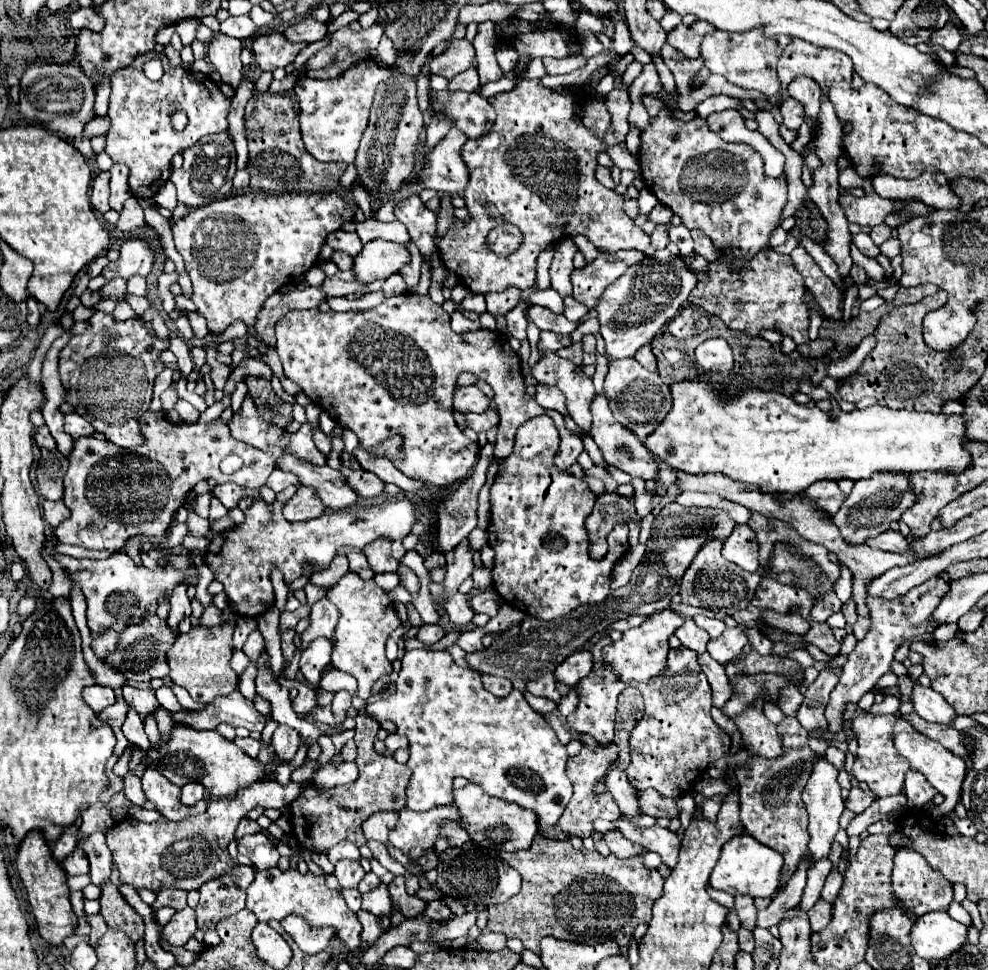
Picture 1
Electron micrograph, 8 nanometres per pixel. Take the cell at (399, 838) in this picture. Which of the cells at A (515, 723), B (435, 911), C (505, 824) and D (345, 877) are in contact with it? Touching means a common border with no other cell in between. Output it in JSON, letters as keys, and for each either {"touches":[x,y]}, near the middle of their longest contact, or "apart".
{"A":{"touches":[427,809]},"B":"apart","C":{"touches":[460,814]},"D":"apart"}

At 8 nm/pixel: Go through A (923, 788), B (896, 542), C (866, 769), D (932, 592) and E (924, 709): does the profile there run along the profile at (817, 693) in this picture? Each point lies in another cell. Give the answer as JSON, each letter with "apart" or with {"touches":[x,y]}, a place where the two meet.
{"A":"apart","B":"apart","C":"apart","D":{"touches":[828,702]},"E":"apart"}

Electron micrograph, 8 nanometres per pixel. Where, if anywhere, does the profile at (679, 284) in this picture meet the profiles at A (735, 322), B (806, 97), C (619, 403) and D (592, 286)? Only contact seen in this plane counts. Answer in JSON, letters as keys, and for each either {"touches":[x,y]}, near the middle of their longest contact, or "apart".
{"A":{"touches":[693,287]},"B":"apart","C":{"touches":[621,359]},"D":{"touches":[616,279]}}

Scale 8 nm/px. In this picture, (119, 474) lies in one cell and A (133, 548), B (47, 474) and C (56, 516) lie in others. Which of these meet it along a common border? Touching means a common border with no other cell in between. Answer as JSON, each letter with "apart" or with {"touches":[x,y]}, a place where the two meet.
{"A":{"touches":[137,536]},"B":{"touches":[64,476]},"C":{"touches":[68,511]}}

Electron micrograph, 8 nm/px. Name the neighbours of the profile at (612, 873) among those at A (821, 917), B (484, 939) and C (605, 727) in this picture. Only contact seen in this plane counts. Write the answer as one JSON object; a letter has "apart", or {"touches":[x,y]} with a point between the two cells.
{"A":"apart","B":{"touches":[499,932]},"C":"apart"}

